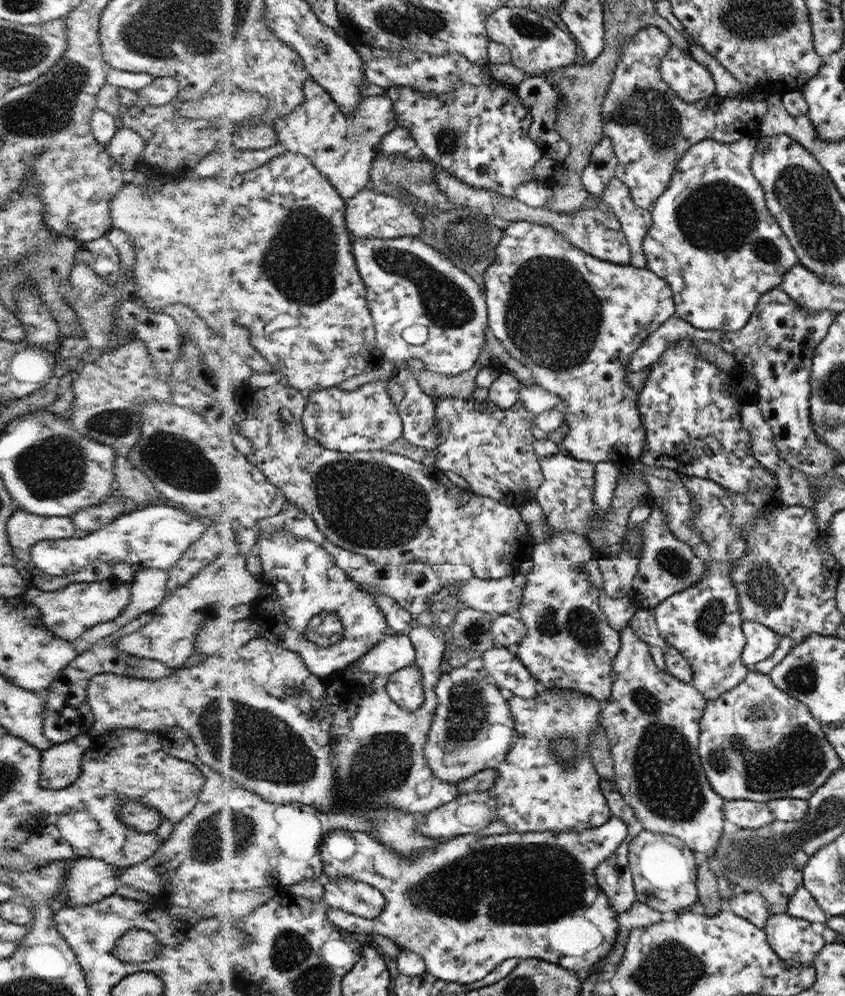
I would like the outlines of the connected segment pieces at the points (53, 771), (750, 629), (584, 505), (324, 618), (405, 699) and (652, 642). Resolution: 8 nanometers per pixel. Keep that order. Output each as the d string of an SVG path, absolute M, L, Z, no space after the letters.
M84 733L42 750L40 786L60 790L74 783L81 773L83 752L89 745L90 734Z
M744 621L747 645L742 656L746 666L752 666L766 660L778 647L782 639L774 629L759 622Z
M560 453L540 458L540 461L544 481L537 490L535 501L540 504L547 524L552 526L554 534L574 532L586 536L589 526L599 524L599 520L595 519L597 509L592 502L596 485L596 464Z
M322 613L313 618L305 634L320 647L330 647L342 641L345 624L338 613Z
M418 666L408 667L388 676L390 696L408 710L418 710L426 702L423 672Z
M639 608L634 613L630 620L630 625L633 631L638 634L638 638L649 646L649 650L653 655L654 662L663 670L665 670L665 652L668 650L669 645L660 636L655 616L653 611L646 608Z

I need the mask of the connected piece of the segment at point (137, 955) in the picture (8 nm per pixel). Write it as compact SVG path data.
M132 929L117 940L115 953L124 962L146 963L157 955L160 947L151 932Z

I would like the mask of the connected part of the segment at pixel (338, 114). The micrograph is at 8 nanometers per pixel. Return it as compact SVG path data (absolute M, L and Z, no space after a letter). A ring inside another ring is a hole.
M315 78L306 83L307 99L294 114L276 124L279 142L288 151L304 154L334 183L338 192L351 199L371 184L373 164L387 134L401 126L394 99L387 93L367 96L355 114L345 114L341 106Z

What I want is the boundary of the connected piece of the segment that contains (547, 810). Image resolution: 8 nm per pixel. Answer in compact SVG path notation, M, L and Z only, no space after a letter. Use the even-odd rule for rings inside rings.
M566 689L538 690L534 698L524 698L508 695L513 714L517 742L510 749L509 754L495 769L498 770L496 782L488 791L497 800L495 820L501 820L511 829L510 833L530 833L534 831L572 832L577 830L602 826L613 816L609 809L608 798L601 789L601 775L598 774L589 758L589 751L593 749L593 736L600 732L603 702ZM555 738L573 738L577 746L577 755L573 764L563 762L551 748Z

